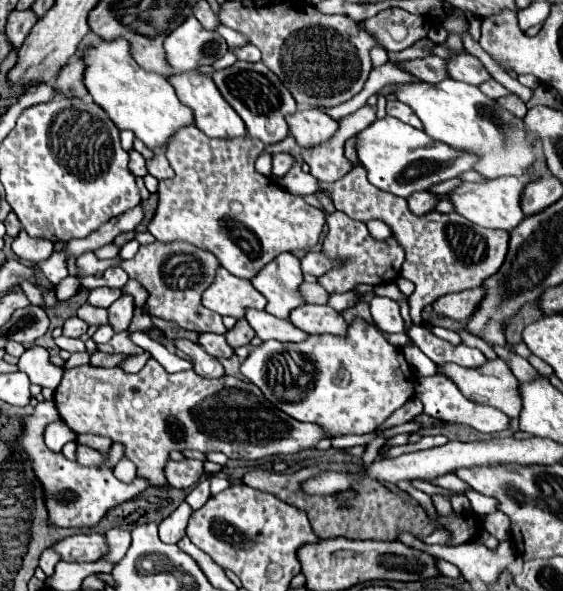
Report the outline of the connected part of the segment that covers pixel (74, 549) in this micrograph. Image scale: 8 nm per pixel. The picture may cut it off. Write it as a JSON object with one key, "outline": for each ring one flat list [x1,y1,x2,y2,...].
{"outline":[[78,533,52,543,52,549,64,561,98,561,106,553,106,541,98,533]]}

